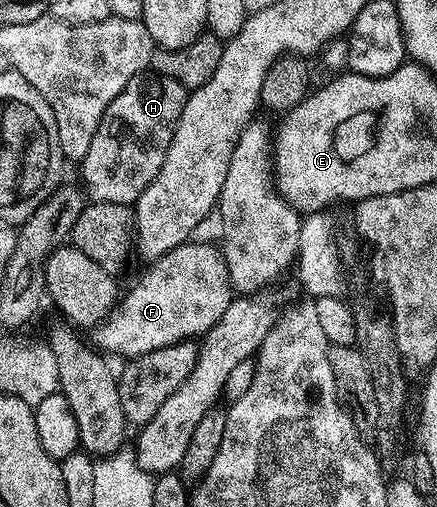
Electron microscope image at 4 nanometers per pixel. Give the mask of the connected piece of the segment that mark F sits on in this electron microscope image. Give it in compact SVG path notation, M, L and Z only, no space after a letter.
M192 239L174 247L166 255L151 262L147 268L137 279L136 286L125 297L123 294L108 316L91 330L92 341L97 345L97 350L105 349L116 357L135 359L179 341L199 338L210 332L218 319L222 319L230 300L230 282L224 254L219 248L199 245L196 239Z

